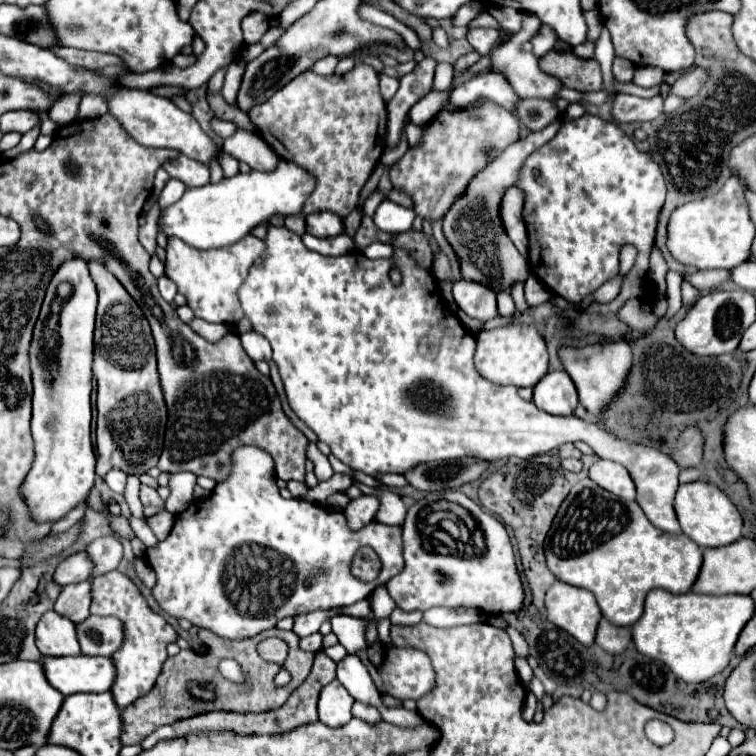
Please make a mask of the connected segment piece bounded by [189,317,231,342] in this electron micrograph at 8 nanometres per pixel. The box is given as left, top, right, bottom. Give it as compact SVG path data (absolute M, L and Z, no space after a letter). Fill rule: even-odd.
M194 317L189 325L194 332L199 334L199 336L203 336L205 340L209 340L209 342L221 340L221 338L231 330L231 326L225 326L225 324L211 324L211 322L197 317Z

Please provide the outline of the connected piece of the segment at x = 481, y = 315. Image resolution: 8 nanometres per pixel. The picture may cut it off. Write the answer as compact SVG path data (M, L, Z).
M457 280L453 284L453 298L457 306L469 314L471 318L477 318L481 322L487 322L497 316L497 302L495 292L479 282L473 280Z

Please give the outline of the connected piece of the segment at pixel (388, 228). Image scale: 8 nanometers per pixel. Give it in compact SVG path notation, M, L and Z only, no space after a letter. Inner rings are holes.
M385 200L375 216L373 216L375 224L383 230L383 232L391 232L391 234L401 234L405 230L411 228L413 220L415 220L415 210L411 208L405 208L405 206L399 206L391 200Z

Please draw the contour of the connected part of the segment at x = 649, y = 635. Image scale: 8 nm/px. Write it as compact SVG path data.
M651 590L645 612L633 626L633 642L641 654L659 658L683 682L705 682L725 670L743 626L753 618L755 602L747 594L673 594Z

